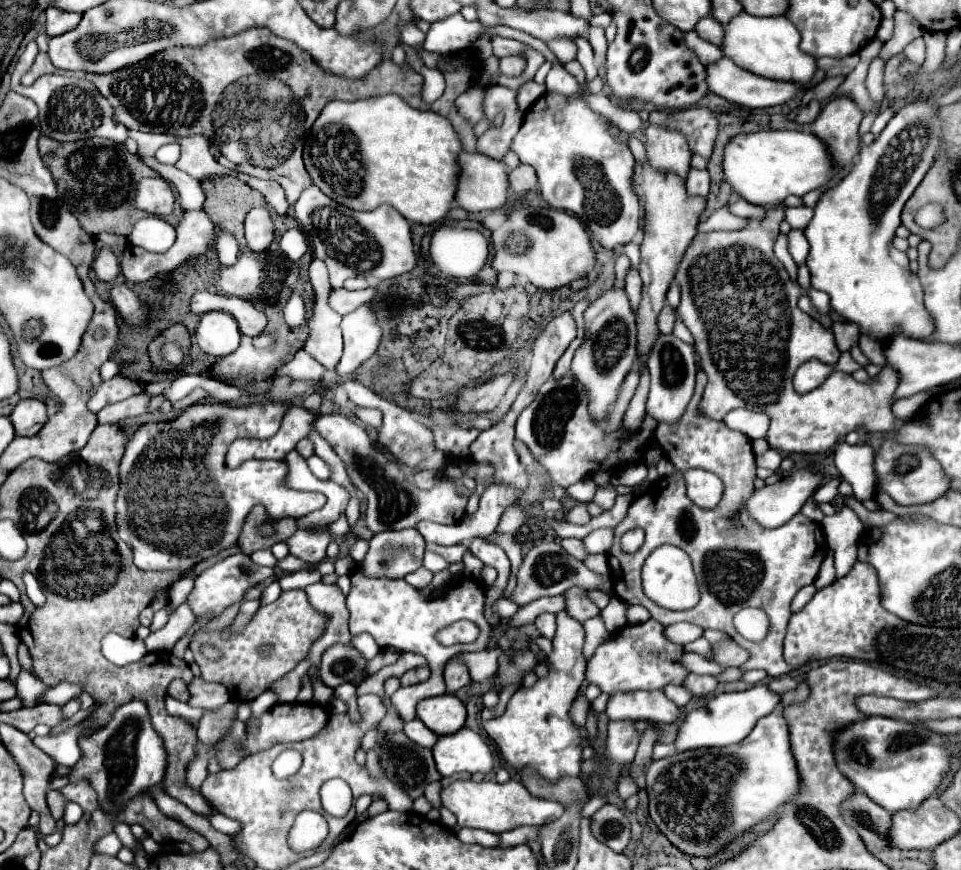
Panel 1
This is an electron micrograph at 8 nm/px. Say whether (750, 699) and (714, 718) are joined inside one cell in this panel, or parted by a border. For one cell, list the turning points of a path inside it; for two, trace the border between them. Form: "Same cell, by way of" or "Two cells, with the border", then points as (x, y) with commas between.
Same cell, by way of (717, 721)

